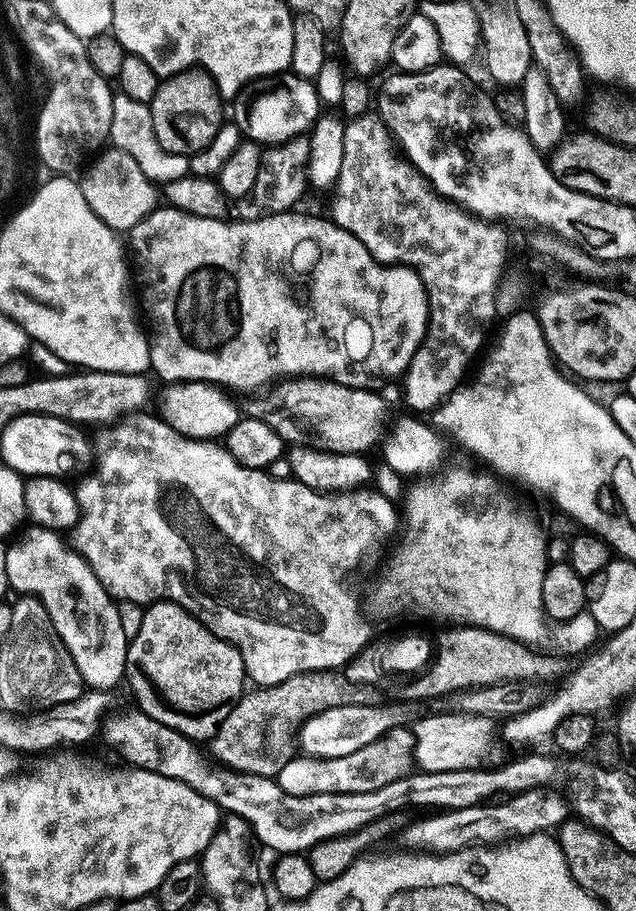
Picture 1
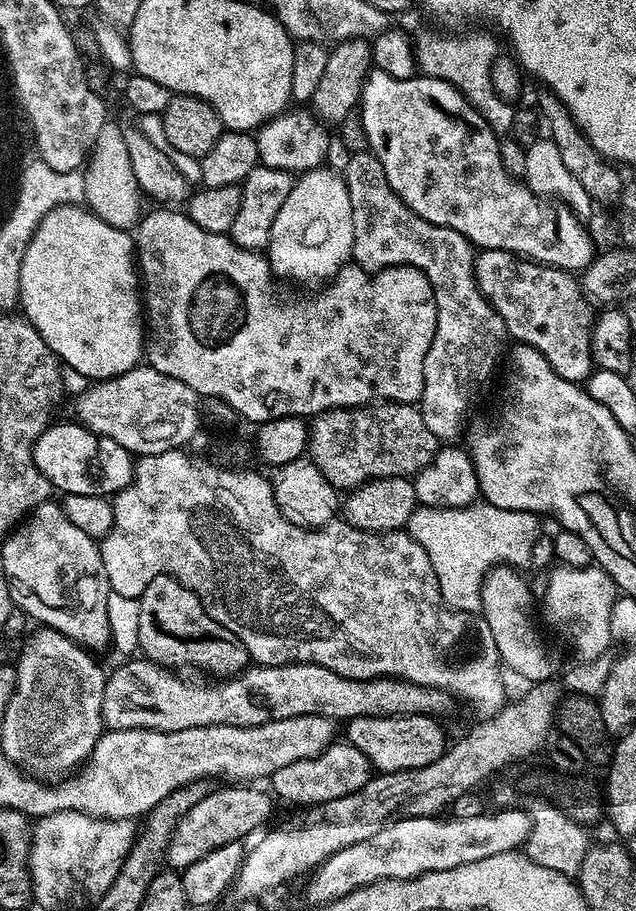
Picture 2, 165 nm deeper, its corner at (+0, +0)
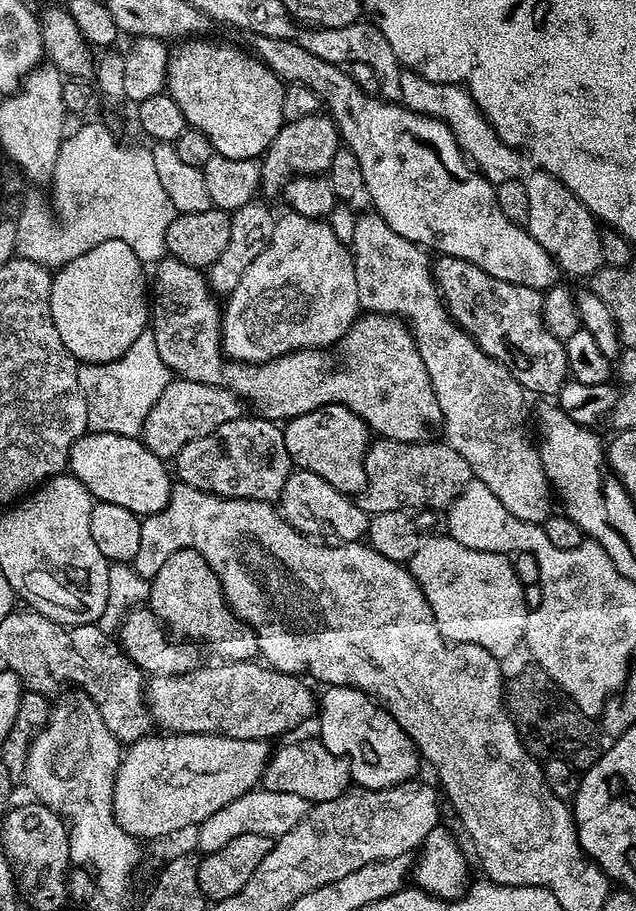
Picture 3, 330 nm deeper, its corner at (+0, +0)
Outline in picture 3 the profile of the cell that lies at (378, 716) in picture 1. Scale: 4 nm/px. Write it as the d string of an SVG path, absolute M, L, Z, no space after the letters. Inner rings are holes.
M193 732L156 735L143 736L127 745L114 782L112 809L118 826L141 841L147 842L155 836L168 836L183 828L195 829L206 818L210 818L214 810L222 810L222 806L234 802L234 798L242 798L242 794L252 791L264 779L270 759L268 740L243 740Z

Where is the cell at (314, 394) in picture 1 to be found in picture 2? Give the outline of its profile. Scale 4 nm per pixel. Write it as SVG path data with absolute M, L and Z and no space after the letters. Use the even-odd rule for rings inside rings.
M384 402L379 405L377 412L368 406L359 408L332 408L329 412L322 412L318 416L311 417L308 424L307 455L311 462L316 464L318 470L337 490L351 490L361 488L363 484L371 480L390 480L395 476L405 478L415 477L431 462L442 444L422 418L419 407L411 404L393 404Z

